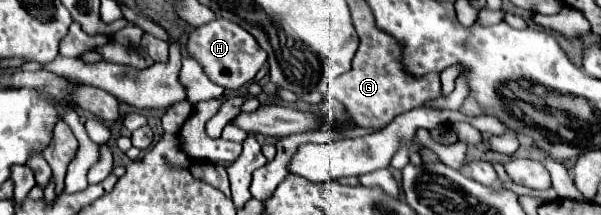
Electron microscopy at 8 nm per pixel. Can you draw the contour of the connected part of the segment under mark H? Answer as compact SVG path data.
M216 18L200 28L196 28L188 36L188 52L192 58L196 58L202 66L208 78L228 90L238 90L240 86L254 80L256 72L264 66L266 54L260 50L260 44L252 34L248 34L242 26L236 26L234 22L228 22L224 18Z

